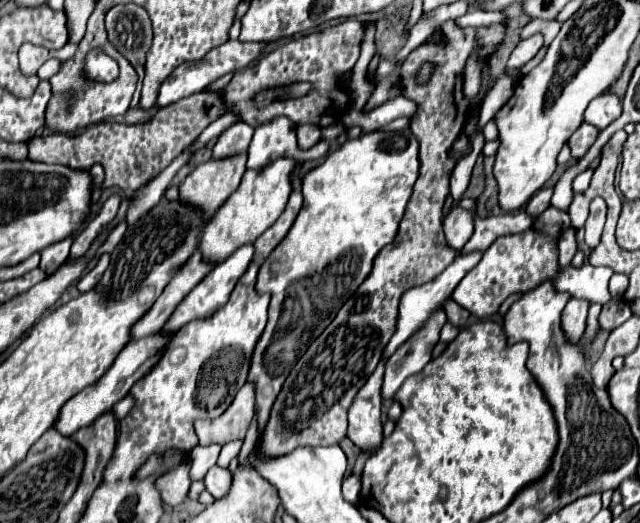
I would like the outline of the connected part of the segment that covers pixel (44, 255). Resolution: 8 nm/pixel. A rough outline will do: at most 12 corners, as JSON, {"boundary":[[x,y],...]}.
{"boundary":[[75,236],[41,252],[39,268],[55,272],[69,256]]}

